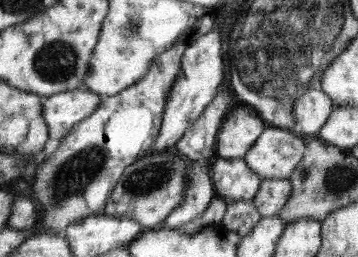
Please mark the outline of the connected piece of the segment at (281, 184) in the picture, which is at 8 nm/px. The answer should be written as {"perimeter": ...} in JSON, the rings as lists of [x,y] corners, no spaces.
{"perimeter":[[[262,179],[262,184],[252,202],[262,217],[278,216],[291,197],[292,189],[290,179]]]}

